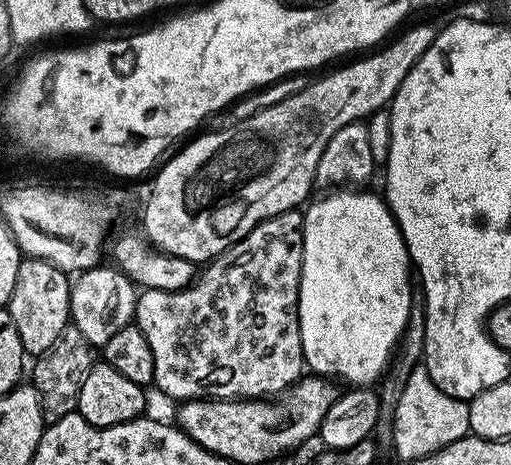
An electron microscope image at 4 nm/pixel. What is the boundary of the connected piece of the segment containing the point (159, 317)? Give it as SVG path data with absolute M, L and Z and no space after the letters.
M296 209L274 215L266 219L248 233L241 241L216 255L196 274L188 287L179 291L144 290L135 300L134 326L145 333L145 341L149 341L149 349L153 349L153 369L155 370L156 388L160 387L174 401L188 399L261 399L278 397L299 382L305 371L303 362L303 346L301 345L301 329L299 328L299 282L301 281L301 261L303 260L303 211Z

